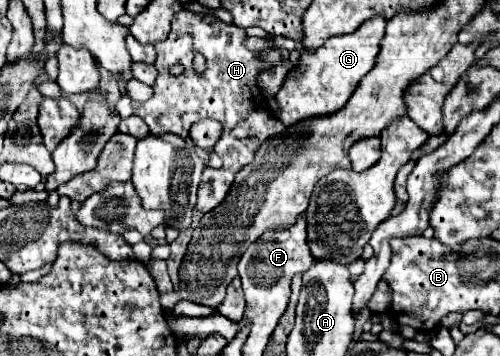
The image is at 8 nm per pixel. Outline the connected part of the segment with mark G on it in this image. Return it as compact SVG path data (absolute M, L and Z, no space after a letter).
M373 17L373 21L365 21L355 33L331 37L325 41L323 49L317 49L315 53L303 53L301 65L287 75L287 81L277 93L279 119L287 127L293 127L303 119L327 117L343 109L361 77L373 69L385 25L387 23L383 23L383 17Z

